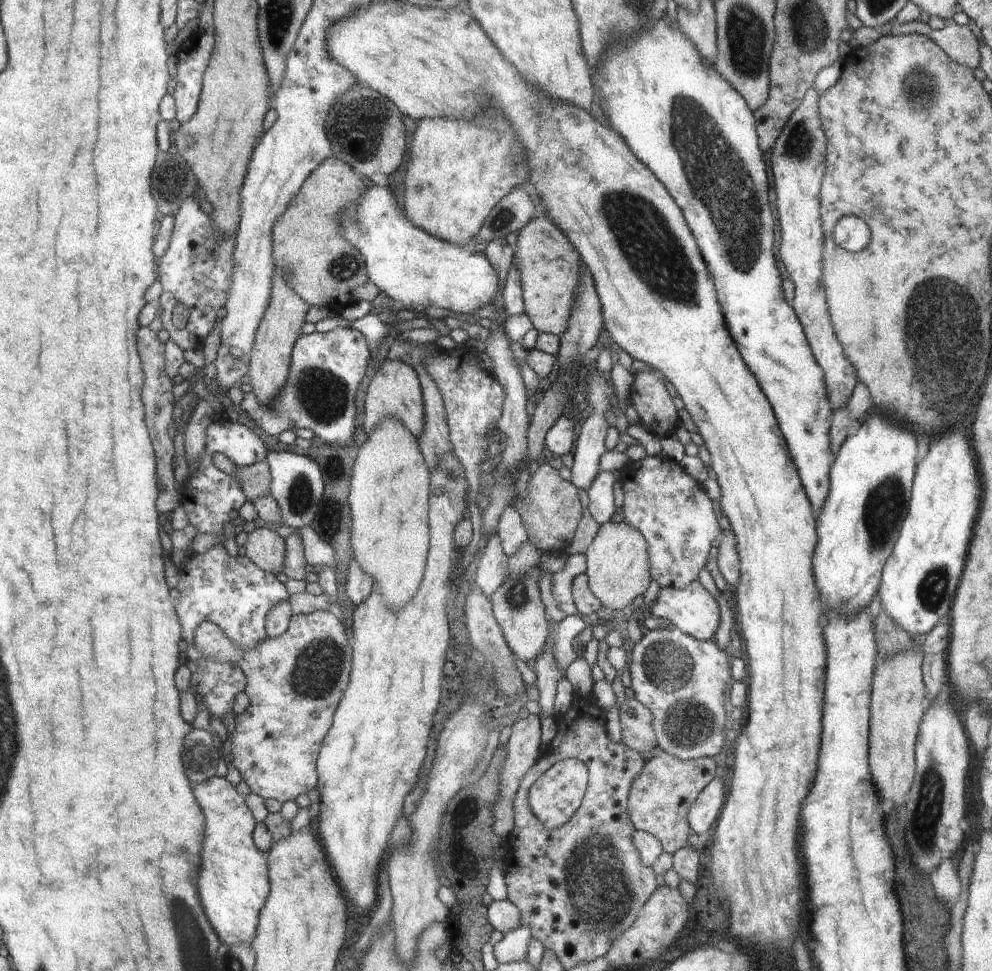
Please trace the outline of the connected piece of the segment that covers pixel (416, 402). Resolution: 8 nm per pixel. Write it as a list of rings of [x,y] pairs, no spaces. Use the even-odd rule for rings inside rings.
[[[385,359],[374,373],[365,394],[363,427],[368,435],[377,430],[383,418],[396,417],[416,438],[419,438],[423,431],[426,414],[423,412],[423,389],[418,378],[417,372],[411,365],[402,361]]]

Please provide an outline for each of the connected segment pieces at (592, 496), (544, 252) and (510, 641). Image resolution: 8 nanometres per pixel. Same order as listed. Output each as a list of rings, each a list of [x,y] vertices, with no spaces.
[[[603,472],[596,475],[590,487],[587,488],[587,501],[589,502],[589,515],[599,525],[607,523],[614,516],[614,495],[612,486],[618,480],[619,472]]]
[[[546,216],[532,219],[521,232],[515,250],[521,272],[524,313],[539,333],[565,334],[581,286],[582,257],[567,236]]]
[[[526,541],[518,547],[518,550],[507,556],[507,575],[502,584],[489,596],[494,608],[495,619],[499,621],[503,629],[503,636],[507,639],[507,645],[517,657],[525,663],[533,662],[547,644],[547,636],[550,634],[547,621],[546,605],[542,604],[542,592],[539,583],[532,578],[530,570],[539,568],[543,560],[543,550],[533,542]]]

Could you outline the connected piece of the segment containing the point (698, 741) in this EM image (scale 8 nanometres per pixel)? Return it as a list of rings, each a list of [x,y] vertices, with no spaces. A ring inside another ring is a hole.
[[[666,622],[660,628],[647,630],[642,638],[633,646],[628,655],[630,663],[631,688],[638,699],[650,712],[653,719],[651,725],[657,742],[657,750],[668,752],[682,759],[712,759],[724,748],[724,726],[726,726],[726,686],[730,684],[730,658],[726,650],[721,648],[716,639],[701,641],[684,634],[675,624]]]

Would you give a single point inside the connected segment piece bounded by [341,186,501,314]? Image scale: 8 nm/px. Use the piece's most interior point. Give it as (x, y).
(414, 268)

